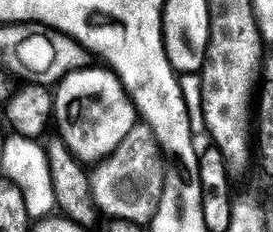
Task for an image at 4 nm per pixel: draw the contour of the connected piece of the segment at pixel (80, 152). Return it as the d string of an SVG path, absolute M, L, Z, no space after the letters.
M91 67L68 75L63 81L58 82L54 93L54 121L56 129L58 125L57 136L74 152L79 161L90 167L97 166L113 156L116 149L124 143L124 139L132 131L132 127L140 121L138 111L130 99L130 94L122 85L121 79L109 68L102 68Z

